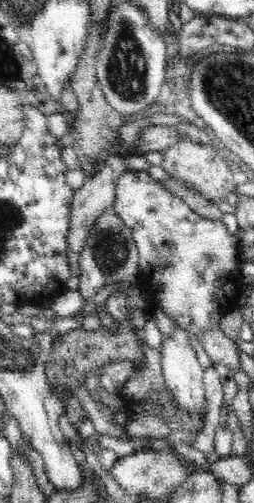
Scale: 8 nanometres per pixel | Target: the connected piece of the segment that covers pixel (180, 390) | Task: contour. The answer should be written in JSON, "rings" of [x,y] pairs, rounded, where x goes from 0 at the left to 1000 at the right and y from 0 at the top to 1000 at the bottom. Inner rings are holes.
{"rings":[[[646,668],[634,688],[634,730],[654,769],[677,779],[685,791],[717,813],[732,813],[748,825],[799,825],[807,821],[811,781],[799,767],[799,730],[776,718],[768,694],[740,680],[732,686],[697,682],[689,670]]]}

